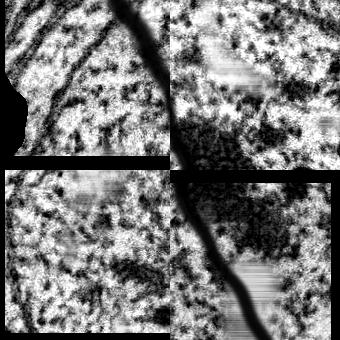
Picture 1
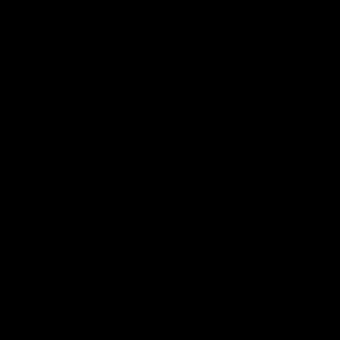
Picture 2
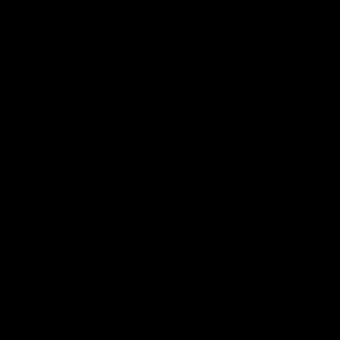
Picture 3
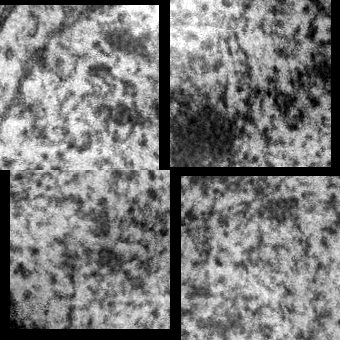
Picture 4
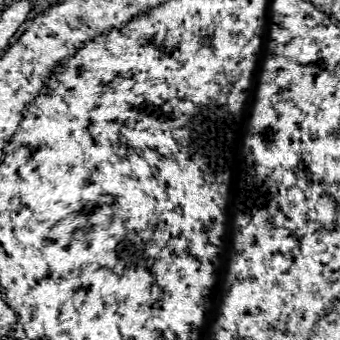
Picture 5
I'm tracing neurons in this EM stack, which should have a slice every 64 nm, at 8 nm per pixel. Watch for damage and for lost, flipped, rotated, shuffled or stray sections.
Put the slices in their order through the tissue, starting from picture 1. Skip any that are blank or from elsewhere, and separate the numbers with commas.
1, 5, 4

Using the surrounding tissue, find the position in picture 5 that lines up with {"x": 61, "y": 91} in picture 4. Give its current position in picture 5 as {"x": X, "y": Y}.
{"x": 90, "y": 85}

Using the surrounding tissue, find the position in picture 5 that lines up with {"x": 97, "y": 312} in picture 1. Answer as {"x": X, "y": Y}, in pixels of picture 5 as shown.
{"x": 87, "y": 309}

